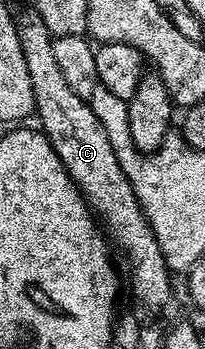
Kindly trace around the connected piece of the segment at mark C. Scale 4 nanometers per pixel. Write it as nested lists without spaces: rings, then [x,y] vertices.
[[[37,17],[18,24],[18,39],[22,55],[29,70],[29,81],[33,85],[35,115],[38,124],[57,151],[67,173],[74,179],[80,193],[87,198],[88,206],[97,214],[106,236],[123,251],[131,271],[129,283],[136,299],[153,313],[171,317],[178,313],[179,303],[171,287],[171,272],[161,255],[151,225],[136,199],[128,177],[117,163],[116,153],[102,127],[101,121],[92,113],[90,104],[69,88],[69,83],[58,70],[53,54],[54,38]]]

